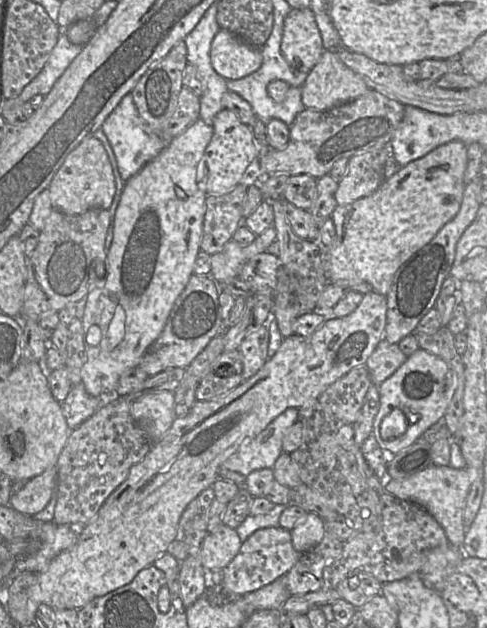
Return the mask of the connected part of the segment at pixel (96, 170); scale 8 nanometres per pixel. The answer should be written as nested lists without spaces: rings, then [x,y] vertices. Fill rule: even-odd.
[[[93,135],[84,138],[66,157],[47,190],[53,209],[65,214],[78,215],[92,208],[108,210],[116,192],[116,185],[108,154],[102,143]]]

